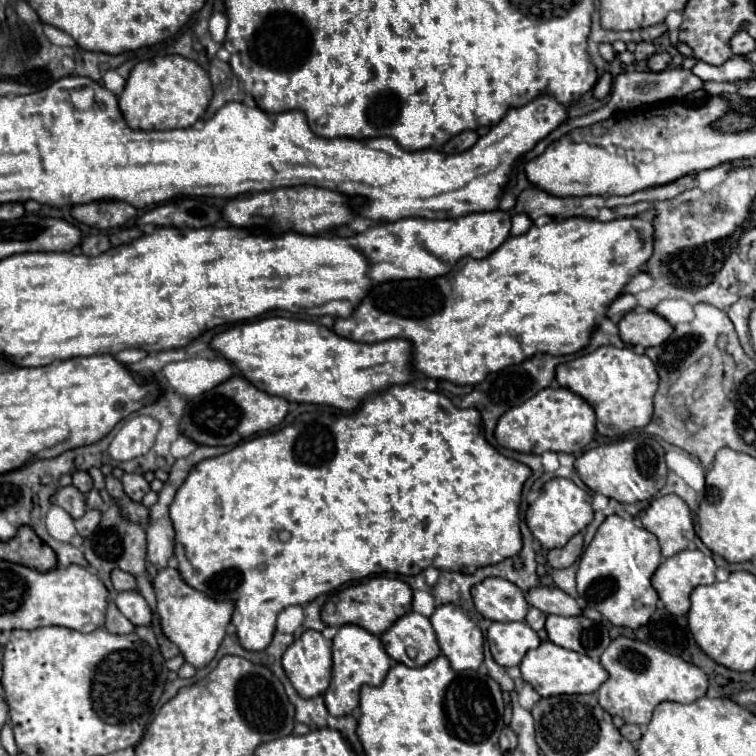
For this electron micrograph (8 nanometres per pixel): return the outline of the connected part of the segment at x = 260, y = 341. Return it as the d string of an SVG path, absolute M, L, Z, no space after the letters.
M274 316L236 324L216 334L210 340L210 348L214 348L220 358L232 362L252 386L266 394L280 396L288 402L336 406L344 412L358 409L370 392L412 380L410 342L398 338L362 344L342 338L320 324L294 318Z

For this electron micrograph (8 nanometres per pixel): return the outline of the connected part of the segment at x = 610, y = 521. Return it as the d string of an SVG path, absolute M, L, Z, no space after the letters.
M608 516L580 558L576 574L578 596L588 608L596 608L614 626L636 630L644 626L656 610L658 594L652 588L650 578L660 562L662 554L658 540L642 526L639 516L627 519Z

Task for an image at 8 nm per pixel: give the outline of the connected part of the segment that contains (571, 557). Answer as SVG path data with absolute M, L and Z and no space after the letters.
M580 532L576 536L572 536L566 546L548 550L548 566L552 566L552 568L568 568L568 566L572 566L580 558L582 546L584 546L584 536Z

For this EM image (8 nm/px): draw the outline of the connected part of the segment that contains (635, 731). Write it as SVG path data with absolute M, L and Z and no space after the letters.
M624 724L624 726L620 728L620 734L622 734L632 746L638 746L638 742L640 742L640 738L642 738L642 732L640 732L640 728L638 728L636 724Z

